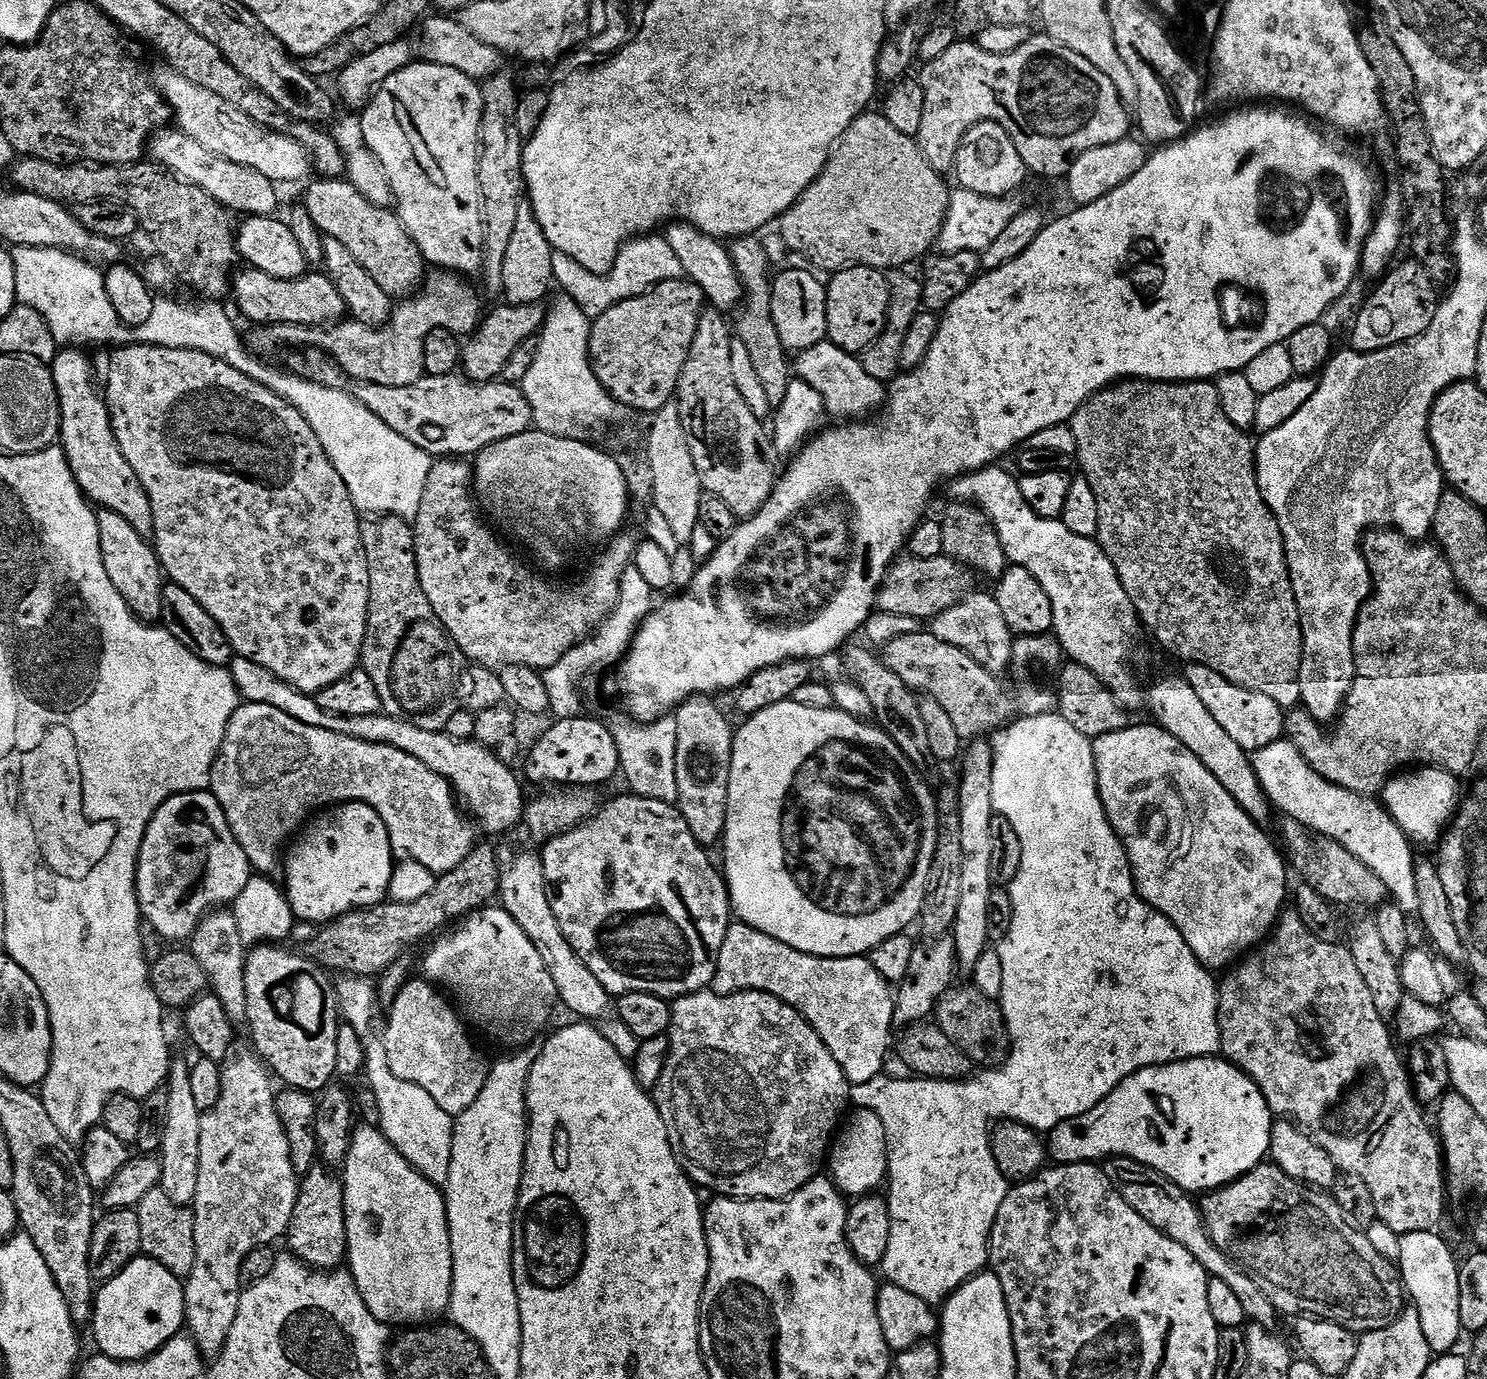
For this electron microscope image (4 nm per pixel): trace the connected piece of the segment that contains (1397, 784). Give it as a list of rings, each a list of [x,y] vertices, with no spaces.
[[[1417,767],[1403,774],[1393,775],[1382,793],[1382,807],[1413,845],[1432,844],[1443,837],[1462,800],[1461,781],[1445,768]]]

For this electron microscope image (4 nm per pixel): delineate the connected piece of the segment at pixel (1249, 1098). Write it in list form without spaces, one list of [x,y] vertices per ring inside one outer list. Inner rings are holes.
[[[1219,1055],[1203,1056],[1193,1060],[1176,1060],[1172,1064],[1159,1064],[1153,1068],[1138,1070],[1130,1078],[1123,1080],[1105,1100],[1098,1102],[1098,1106],[1094,1106],[1094,1110],[1071,1120],[1066,1130],[1053,1131],[1050,1136],[1052,1139],[1052,1144],[1050,1140],[1050,1156],[1056,1164],[1087,1164],[1089,1162],[1103,1162],[1114,1156],[1125,1156],[1131,1160],[1142,1162],[1148,1168],[1158,1170],[1166,1178],[1170,1178],[1175,1184],[1185,1188],[1190,1194],[1197,1194],[1196,1192],[1207,1194],[1218,1188],[1225,1188],[1227,1184],[1233,1184],[1235,1180],[1242,1178],[1247,1172],[1253,1172],[1259,1164],[1265,1163],[1273,1123],[1274,1117],[1268,1108],[1262,1090],[1258,1090],[1256,1083],[1241,1068],[1235,1068],[1229,1060],[1223,1059]]]

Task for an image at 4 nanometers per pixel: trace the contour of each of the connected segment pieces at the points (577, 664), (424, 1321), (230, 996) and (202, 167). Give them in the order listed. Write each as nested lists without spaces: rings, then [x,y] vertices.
[[[633,566],[622,574],[620,579],[620,600],[607,620],[600,625],[598,631],[582,644],[571,648],[554,666],[543,669],[542,675],[546,682],[546,694],[550,694],[550,712],[556,720],[565,720],[581,715],[580,692],[576,687],[591,674],[595,668],[603,664],[615,665],[627,652],[640,629],[640,624],[652,613],[654,607],[654,593],[652,587],[642,579],[642,574]]]
[[[361,1123],[352,1133],[350,1142],[350,1154],[346,1158],[342,1169],[342,1179],[344,1181],[344,1209],[346,1210],[346,1234],[348,1235],[348,1255],[346,1257],[347,1271],[352,1273],[354,1282],[358,1286],[358,1294],[366,1302],[366,1310],[374,1314],[378,1322],[389,1326],[395,1324],[408,1324],[404,1326],[428,1326],[433,1322],[439,1321],[445,1315],[450,1306],[452,1297],[452,1279],[454,1270],[452,1269],[452,1251],[450,1250],[450,1226],[448,1225],[448,1211],[444,1201],[444,1193],[441,1185],[430,1182],[398,1150],[394,1150],[392,1143],[384,1137],[379,1127],[372,1127],[366,1123]]]
[[[213,910],[201,920],[199,926],[191,933],[190,951],[202,966],[211,995],[216,996],[222,1006],[226,1006],[226,1014],[234,1022],[247,1021],[246,1012],[246,978],[244,967],[248,961],[249,949],[242,942],[241,932],[232,910]]]
[[[160,130],[153,135],[147,149],[147,155],[159,167],[169,171],[179,180],[198,186],[210,194],[229,212],[249,216],[276,216],[277,185],[266,174],[258,174],[258,170],[250,170],[250,166],[238,166],[238,162],[230,162],[214,150],[206,150],[206,146],[194,142],[194,138],[179,130]]]

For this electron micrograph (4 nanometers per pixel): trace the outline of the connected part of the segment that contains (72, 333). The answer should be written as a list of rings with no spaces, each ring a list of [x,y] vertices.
[[[13,247],[11,249],[12,261],[14,262],[14,282],[16,283],[16,298],[19,303],[30,306],[30,310],[38,310],[42,318],[46,318],[46,326],[50,326],[50,334],[54,334],[57,345],[60,346],[88,346],[84,344],[100,343],[100,346],[123,346],[133,341],[138,344],[157,344],[163,348],[185,348],[195,352],[205,352],[230,366],[234,370],[242,370],[254,382],[262,382],[274,394],[281,396],[306,422],[310,422],[310,430],[322,442],[322,450],[334,462],[334,470],[342,474],[342,482],[346,482],[346,490],[350,490],[350,498],[354,502],[357,512],[367,514],[369,517],[397,516],[403,520],[415,521],[418,514],[418,506],[422,506],[422,490],[426,490],[426,478],[430,478],[430,470],[434,463],[434,457],[426,450],[418,450],[414,442],[402,438],[395,430],[390,430],[378,414],[370,414],[362,402],[358,402],[351,391],[344,392],[343,387],[328,388],[325,384],[318,384],[315,380],[306,380],[303,376],[293,374],[291,371],[282,372],[278,368],[271,368],[263,364],[259,355],[253,354],[246,347],[242,339],[242,332],[236,329],[236,324],[220,309],[221,305],[216,302],[204,302],[200,309],[191,308],[188,304],[179,304],[176,300],[156,300],[154,314],[136,327],[127,323],[120,324],[121,313],[112,304],[108,297],[108,285],[106,276],[101,269],[83,260],[81,256],[75,256],[73,252],[63,252],[60,248],[25,248]]]

